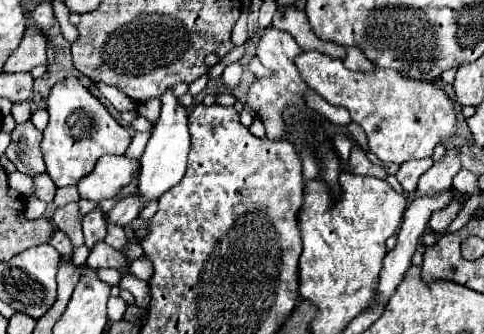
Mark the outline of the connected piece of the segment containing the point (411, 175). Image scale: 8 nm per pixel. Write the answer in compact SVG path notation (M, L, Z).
M422 159L422 161L406 161L404 165L400 165L396 179L400 181L400 185L404 187L406 193L412 193L416 189L420 175L426 173L426 169L430 169L432 163L434 163L432 159Z

